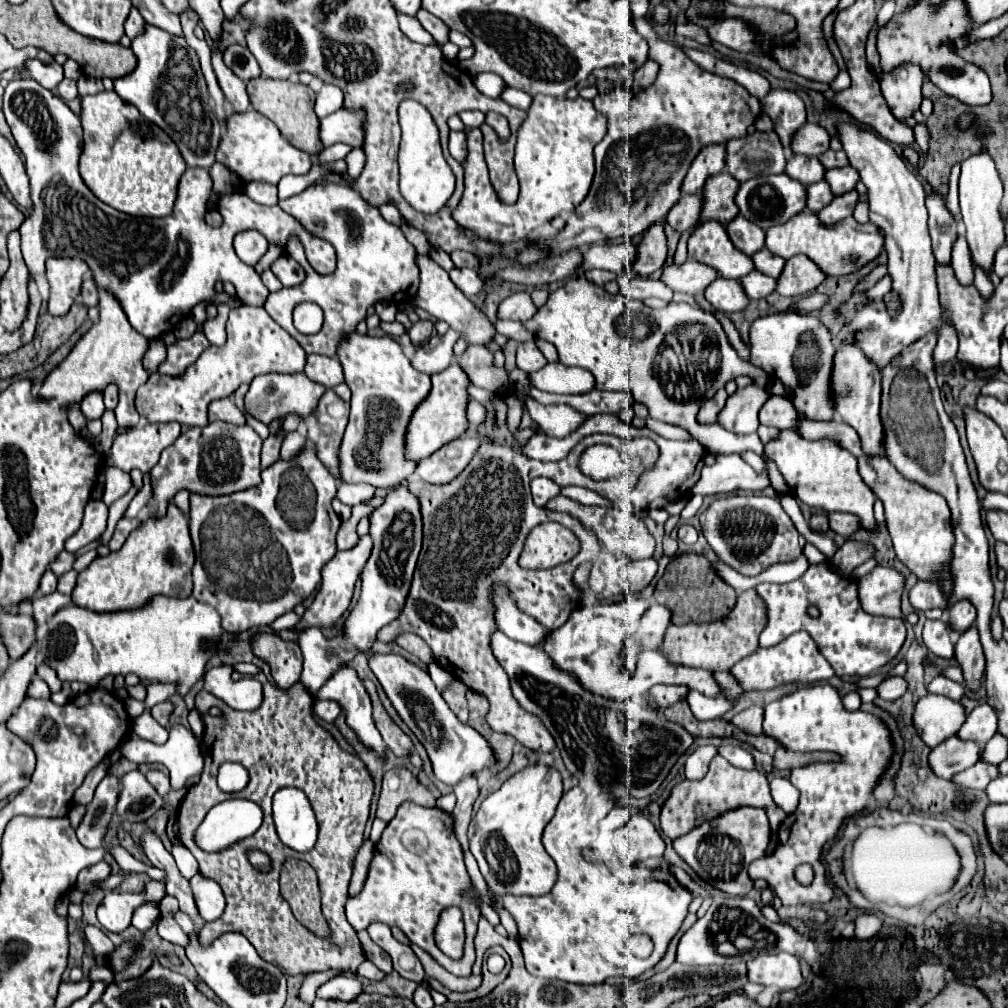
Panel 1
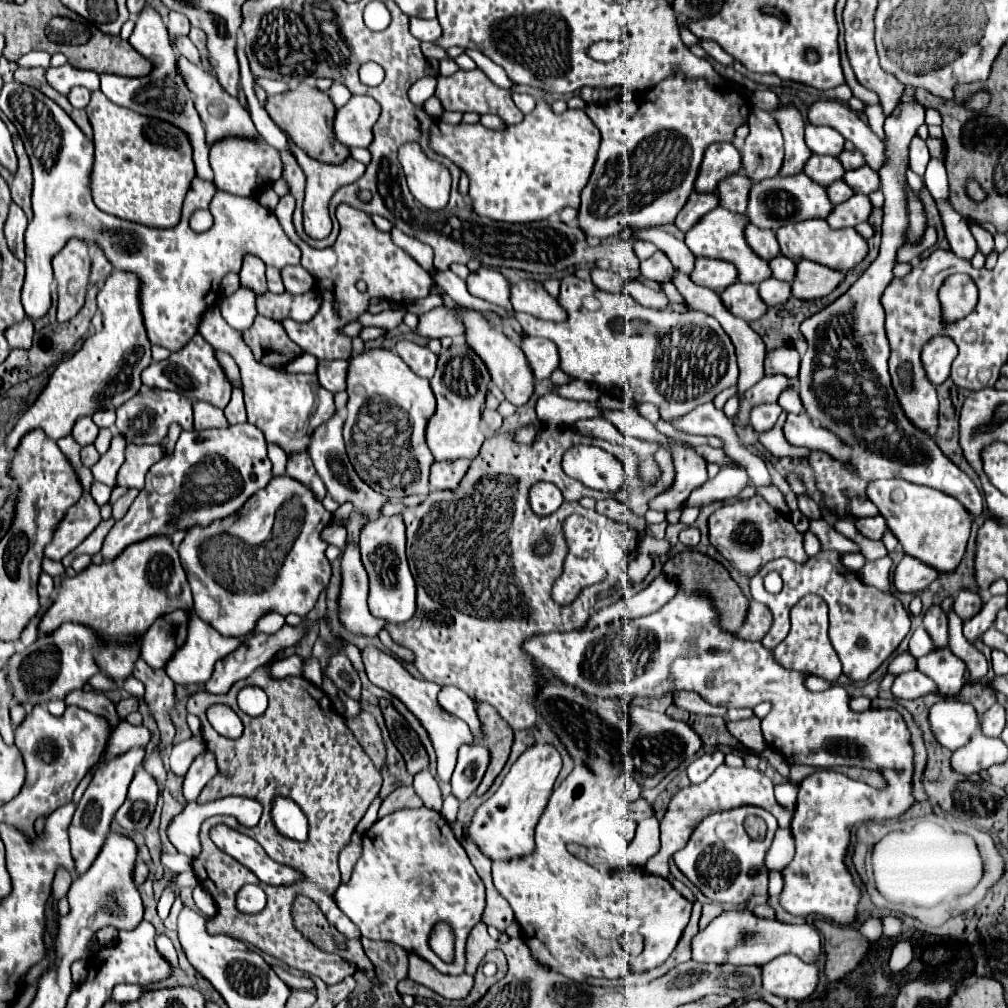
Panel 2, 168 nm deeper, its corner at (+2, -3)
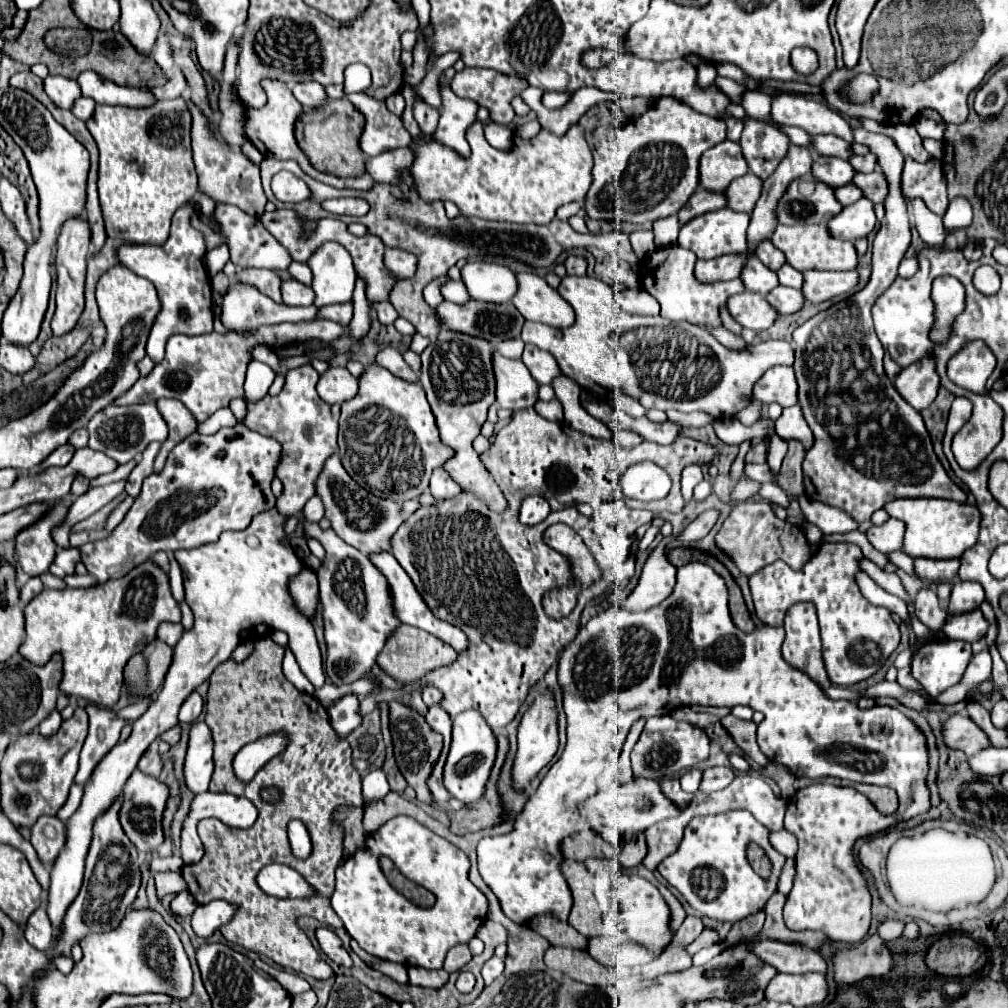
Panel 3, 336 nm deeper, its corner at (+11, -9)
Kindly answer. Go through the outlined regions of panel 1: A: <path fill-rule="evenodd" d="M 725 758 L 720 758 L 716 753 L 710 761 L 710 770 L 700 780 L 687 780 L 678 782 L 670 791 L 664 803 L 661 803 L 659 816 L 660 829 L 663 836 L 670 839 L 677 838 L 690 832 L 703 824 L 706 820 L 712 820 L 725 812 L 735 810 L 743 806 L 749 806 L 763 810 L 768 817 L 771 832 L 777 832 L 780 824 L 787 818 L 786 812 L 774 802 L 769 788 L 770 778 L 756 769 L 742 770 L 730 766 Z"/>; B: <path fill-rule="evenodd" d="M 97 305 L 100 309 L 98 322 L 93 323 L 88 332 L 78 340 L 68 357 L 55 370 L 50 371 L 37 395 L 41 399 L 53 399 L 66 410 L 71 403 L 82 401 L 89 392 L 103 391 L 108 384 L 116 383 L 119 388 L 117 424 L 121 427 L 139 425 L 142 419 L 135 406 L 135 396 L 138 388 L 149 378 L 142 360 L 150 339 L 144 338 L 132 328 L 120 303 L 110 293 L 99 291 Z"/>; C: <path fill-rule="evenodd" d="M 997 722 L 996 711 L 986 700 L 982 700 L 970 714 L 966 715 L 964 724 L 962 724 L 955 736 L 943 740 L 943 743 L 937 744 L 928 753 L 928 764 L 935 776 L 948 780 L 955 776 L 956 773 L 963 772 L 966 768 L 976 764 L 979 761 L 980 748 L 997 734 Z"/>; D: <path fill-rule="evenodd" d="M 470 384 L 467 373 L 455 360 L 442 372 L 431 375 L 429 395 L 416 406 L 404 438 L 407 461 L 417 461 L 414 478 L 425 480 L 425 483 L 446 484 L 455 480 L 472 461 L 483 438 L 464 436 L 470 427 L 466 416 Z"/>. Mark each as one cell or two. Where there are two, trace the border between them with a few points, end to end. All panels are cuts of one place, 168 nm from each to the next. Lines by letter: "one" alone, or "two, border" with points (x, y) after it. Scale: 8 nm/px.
A: one
B: one
C: two, border (955, 736), (963, 740), (974, 741), (980, 747)
D: two, border (463, 436), (446, 442), (429, 455), (417, 461)

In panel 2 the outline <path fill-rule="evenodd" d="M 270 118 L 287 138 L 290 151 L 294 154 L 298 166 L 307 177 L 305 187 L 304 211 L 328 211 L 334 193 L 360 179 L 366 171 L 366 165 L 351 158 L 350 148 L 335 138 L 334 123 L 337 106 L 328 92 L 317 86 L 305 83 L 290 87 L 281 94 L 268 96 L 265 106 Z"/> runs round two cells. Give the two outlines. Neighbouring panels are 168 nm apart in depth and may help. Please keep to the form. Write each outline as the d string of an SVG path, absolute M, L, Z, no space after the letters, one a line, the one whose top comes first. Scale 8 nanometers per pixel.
M297 84L281 94L268 96L265 111L276 126L290 136L292 142L312 159L331 165L341 165L351 158L350 148L339 143L335 138L334 123L337 106L328 96L328 92L321 91L315 84Z
M285 132L283 135L287 138L290 151L294 154L298 166L302 167L307 177L304 211L328 211L328 203L334 193L343 185L356 182L366 171L367 166L353 158L347 159L341 165L316 161L296 146Z

